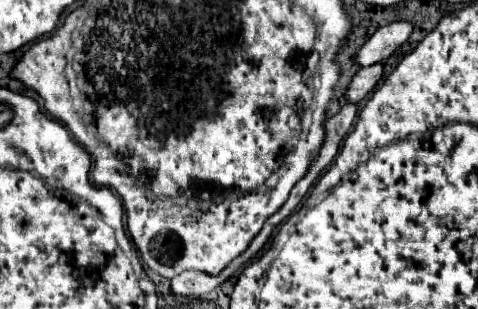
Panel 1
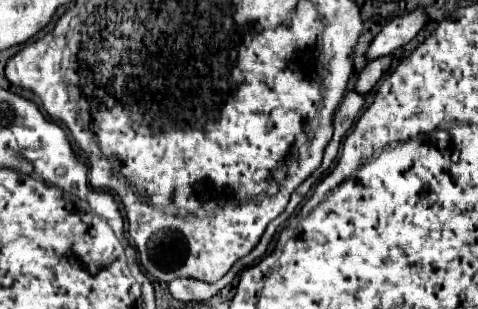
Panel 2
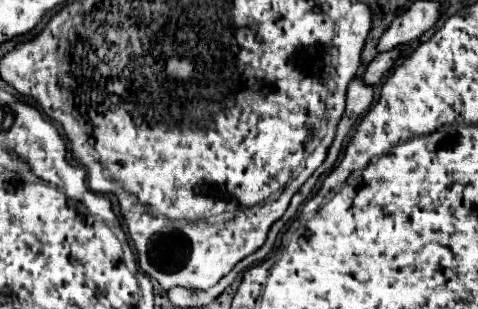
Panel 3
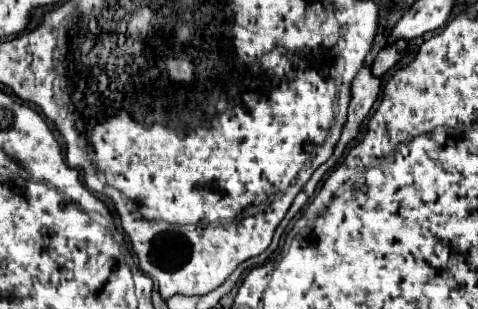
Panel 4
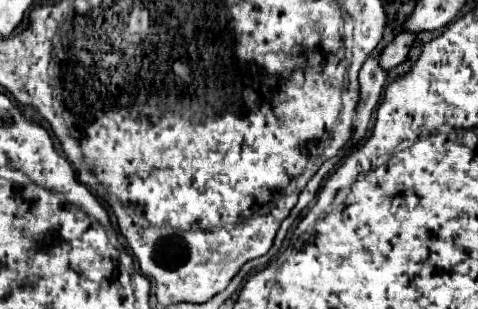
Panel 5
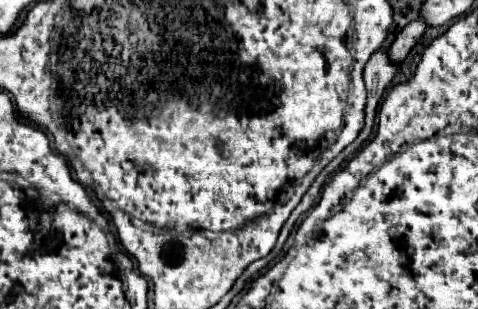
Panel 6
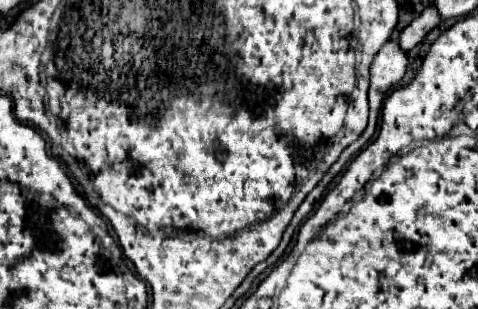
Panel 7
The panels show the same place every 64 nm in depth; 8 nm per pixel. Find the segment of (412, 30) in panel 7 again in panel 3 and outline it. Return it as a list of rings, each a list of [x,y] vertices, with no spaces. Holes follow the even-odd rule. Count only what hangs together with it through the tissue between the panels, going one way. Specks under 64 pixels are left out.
[[[394,48],[394,50],[390,50],[390,52],[380,52],[380,54],[376,54],[376,58],[368,64],[368,68],[366,68],[366,72],[364,72],[364,76],[362,76],[362,82],[366,84],[366,86],[376,86],[378,82],[380,82],[380,78],[392,68],[392,64],[394,64],[394,60],[398,58],[398,50]]]

